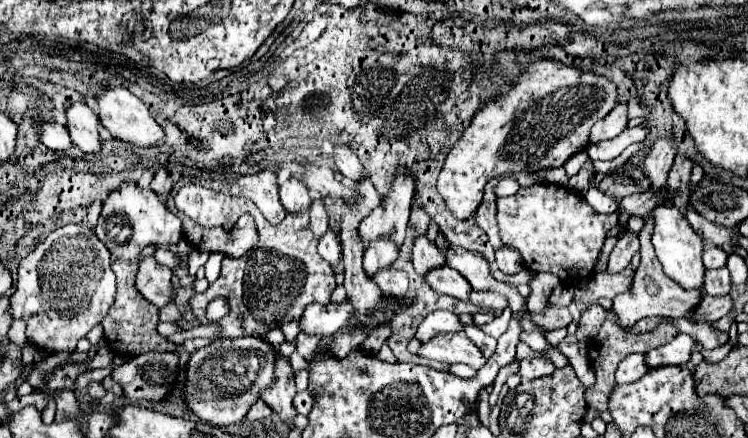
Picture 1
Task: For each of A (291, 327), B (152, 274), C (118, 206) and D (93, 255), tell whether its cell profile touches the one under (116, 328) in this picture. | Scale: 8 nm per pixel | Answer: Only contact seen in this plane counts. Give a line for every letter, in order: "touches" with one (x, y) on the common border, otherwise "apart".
A: apart
B: touches (140, 292)
C: touches (124, 260)
D: touches (115, 290)

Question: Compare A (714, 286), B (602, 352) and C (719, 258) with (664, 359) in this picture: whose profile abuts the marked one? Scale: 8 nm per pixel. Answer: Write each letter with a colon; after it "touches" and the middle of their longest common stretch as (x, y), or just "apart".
A: apart
B: touches (662, 344)
C: apart

